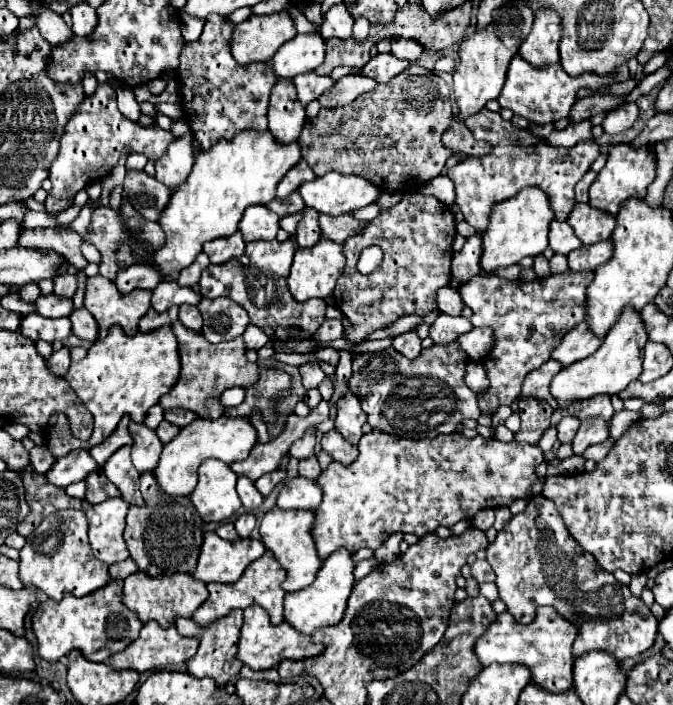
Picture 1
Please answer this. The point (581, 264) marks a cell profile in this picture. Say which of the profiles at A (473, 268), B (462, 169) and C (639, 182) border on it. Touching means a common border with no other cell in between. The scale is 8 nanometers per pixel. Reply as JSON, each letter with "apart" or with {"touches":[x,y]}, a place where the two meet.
{"A":"apart","B":"apart","C":"apart"}

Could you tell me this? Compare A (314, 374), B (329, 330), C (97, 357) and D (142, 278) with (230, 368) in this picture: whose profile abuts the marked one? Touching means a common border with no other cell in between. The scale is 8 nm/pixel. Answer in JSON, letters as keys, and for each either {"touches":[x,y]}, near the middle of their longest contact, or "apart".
{"A":"apart","B":"apart","C":{"touches":[179,363]},"D":"apart"}

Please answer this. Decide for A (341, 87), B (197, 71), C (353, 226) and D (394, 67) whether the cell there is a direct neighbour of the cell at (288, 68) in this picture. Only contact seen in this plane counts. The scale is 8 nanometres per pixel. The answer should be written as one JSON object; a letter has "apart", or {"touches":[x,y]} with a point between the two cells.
{"A":"apart","B":{"touches":[273,70]},"C":"apart","D":"apart"}

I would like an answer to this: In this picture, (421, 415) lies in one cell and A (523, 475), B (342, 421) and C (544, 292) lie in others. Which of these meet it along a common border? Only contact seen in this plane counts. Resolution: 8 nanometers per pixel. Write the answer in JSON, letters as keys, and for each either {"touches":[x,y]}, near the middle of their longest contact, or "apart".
{"A":{"touches":[413,438]},"B":{"touches":[356,396]},"C":{"touches":[477,404]}}

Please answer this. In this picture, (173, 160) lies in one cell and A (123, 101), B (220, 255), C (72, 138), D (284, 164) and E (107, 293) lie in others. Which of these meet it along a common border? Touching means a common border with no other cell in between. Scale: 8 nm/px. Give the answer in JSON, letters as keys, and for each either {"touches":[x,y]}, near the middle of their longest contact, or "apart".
{"A":"apart","B":"apart","C":{"touches":[165,150]},"D":{"touches":[187,176]},"E":"apart"}

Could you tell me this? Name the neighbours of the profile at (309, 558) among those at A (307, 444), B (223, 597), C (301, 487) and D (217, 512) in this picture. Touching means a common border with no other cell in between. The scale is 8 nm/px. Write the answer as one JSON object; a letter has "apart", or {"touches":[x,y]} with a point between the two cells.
{"A":"apart","B":{"touches":[281,567]},"C":{"touches":[294,509]},"D":"apart"}

